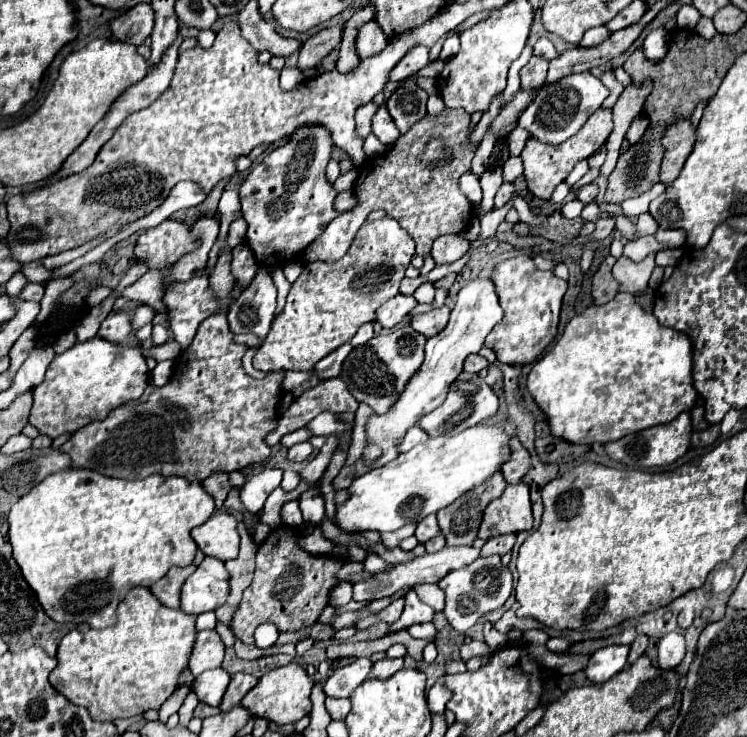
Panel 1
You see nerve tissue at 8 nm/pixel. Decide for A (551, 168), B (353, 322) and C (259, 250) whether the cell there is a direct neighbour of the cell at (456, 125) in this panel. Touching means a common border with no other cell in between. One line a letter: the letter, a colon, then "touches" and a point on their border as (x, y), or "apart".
A: apart
B: touches (339, 257)
C: touches (318, 236)

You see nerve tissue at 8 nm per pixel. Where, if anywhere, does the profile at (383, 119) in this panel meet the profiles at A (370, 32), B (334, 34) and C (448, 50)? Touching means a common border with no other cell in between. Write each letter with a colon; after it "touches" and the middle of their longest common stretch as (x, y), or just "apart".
A: apart
B: apart
C: apart

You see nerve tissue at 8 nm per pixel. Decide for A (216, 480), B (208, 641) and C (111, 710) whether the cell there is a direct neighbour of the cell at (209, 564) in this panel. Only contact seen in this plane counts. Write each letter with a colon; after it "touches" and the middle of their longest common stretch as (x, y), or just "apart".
A: apart
B: apart
C: touches (186, 612)

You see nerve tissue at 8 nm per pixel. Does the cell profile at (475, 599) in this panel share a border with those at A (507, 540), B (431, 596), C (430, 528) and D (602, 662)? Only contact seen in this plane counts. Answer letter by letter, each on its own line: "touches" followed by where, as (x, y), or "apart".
A: touches (491, 555)
B: touches (444, 595)
C: apart
D: apart

